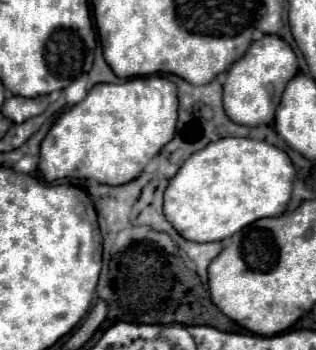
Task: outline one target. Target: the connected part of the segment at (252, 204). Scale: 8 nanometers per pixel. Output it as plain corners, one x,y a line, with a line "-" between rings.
226,137
190,155
164,193
164,213
174,229
196,243
222,241
252,221
286,211
294,165
286,151
258,139

